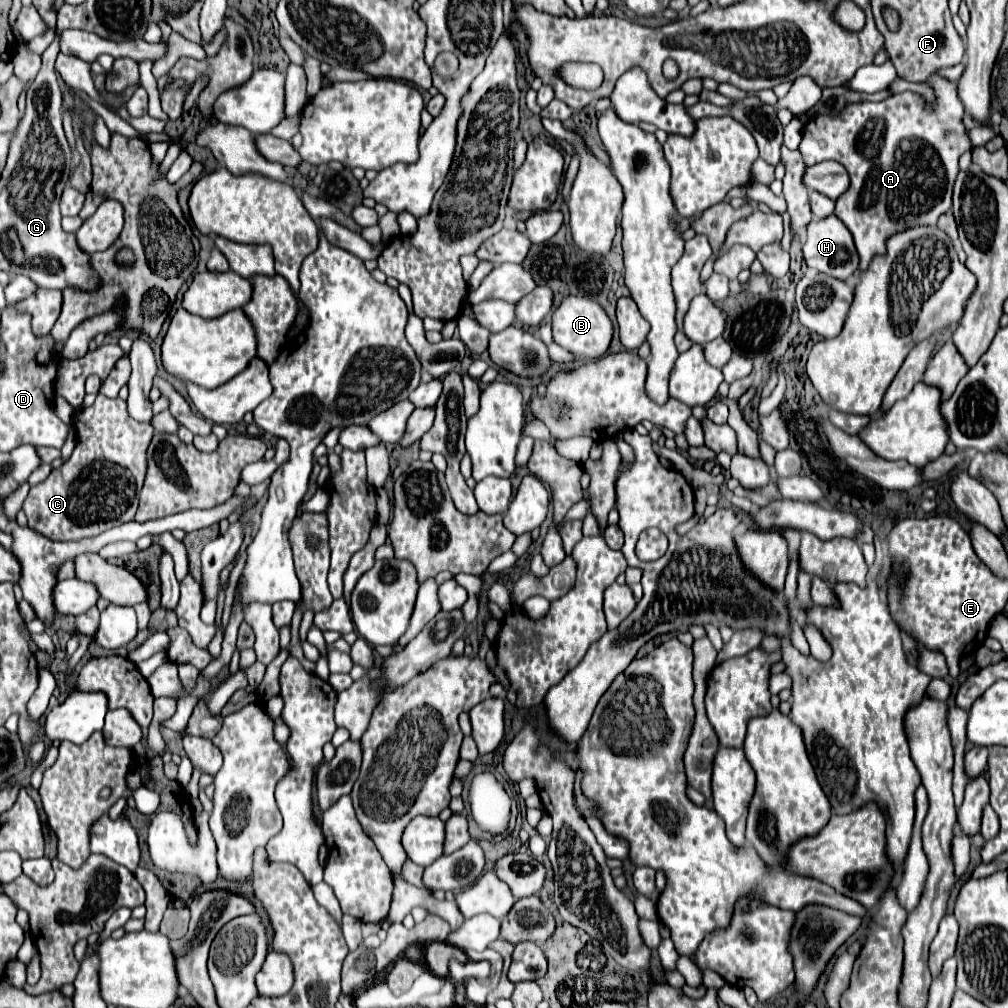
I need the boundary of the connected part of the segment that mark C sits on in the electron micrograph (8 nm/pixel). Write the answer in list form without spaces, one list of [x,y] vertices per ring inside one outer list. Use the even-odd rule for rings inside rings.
[[[96,398],[88,408],[72,416],[76,448],[72,460],[52,470],[50,476],[32,486],[24,502],[30,528],[50,540],[80,540],[98,536],[108,528],[134,520],[138,494],[146,476],[146,444],[152,440],[152,426],[134,420],[122,398]]]

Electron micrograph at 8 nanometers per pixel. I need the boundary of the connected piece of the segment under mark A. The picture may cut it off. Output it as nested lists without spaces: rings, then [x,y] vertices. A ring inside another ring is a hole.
[[[932,72],[926,84],[934,90],[934,100],[928,102],[918,92],[892,94],[882,102],[854,102],[844,106],[836,116],[814,116],[802,134],[800,154],[804,164],[818,164],[824,160],[840,162],[850,176],[850,188],[836,200],[836,216],[846,224],[854,236],[854,244],[860,256],[860,270],[866,270],[874,256],[886,254],[886,242],[890,236],[914,226],[936,226],[938,218],[952,206],[952,186],[958,174],[958,158],[970,150],[968,128],[964,126],[964,106],[956,92],[956,82]]]

